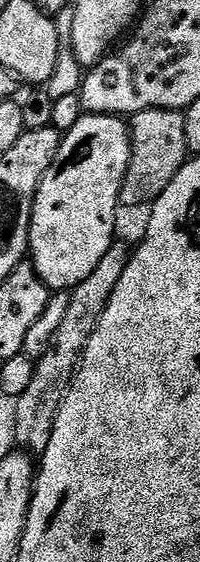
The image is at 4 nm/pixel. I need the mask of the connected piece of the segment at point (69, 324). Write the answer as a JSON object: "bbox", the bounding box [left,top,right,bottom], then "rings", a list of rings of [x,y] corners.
{"bbox":[16,271,121,455],"rings":[[[100,271],[89,275],[89,279],[80,283],[78,288],[70,290],[69,311],[66,312],[49,351],[46,351],[43,358],[35,361],[35,374],[29,389],[18,398],[16,439],[24,450],[42,455],[49,447],[53,423],[57,419],[61,403],[69,391],[75,373],[79,370],[85,347],[93,331],[97,331],[101,315],[105,315],[105,307],[113,291],[117,291],[117,283],[121,283],[121,272]]]}

